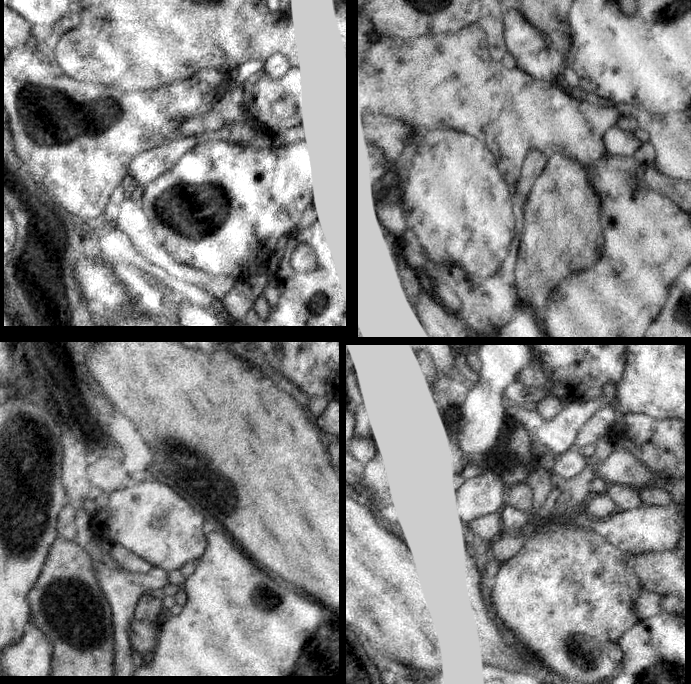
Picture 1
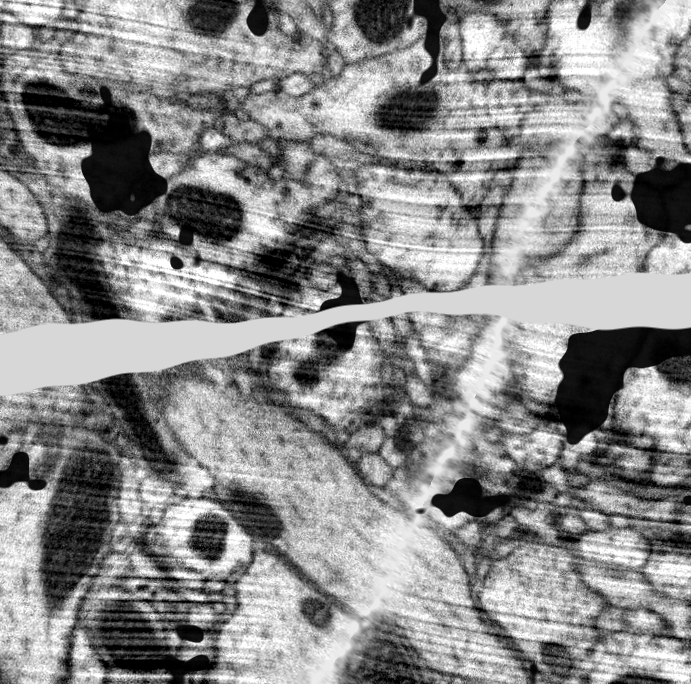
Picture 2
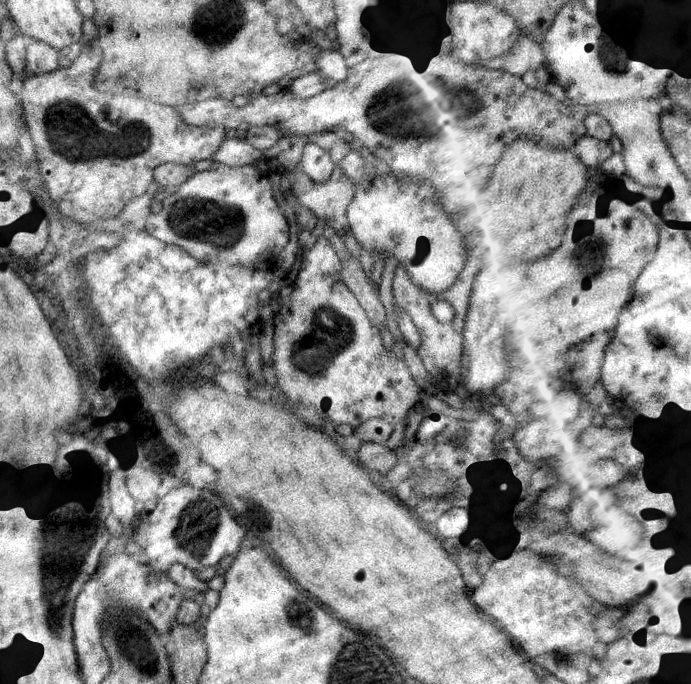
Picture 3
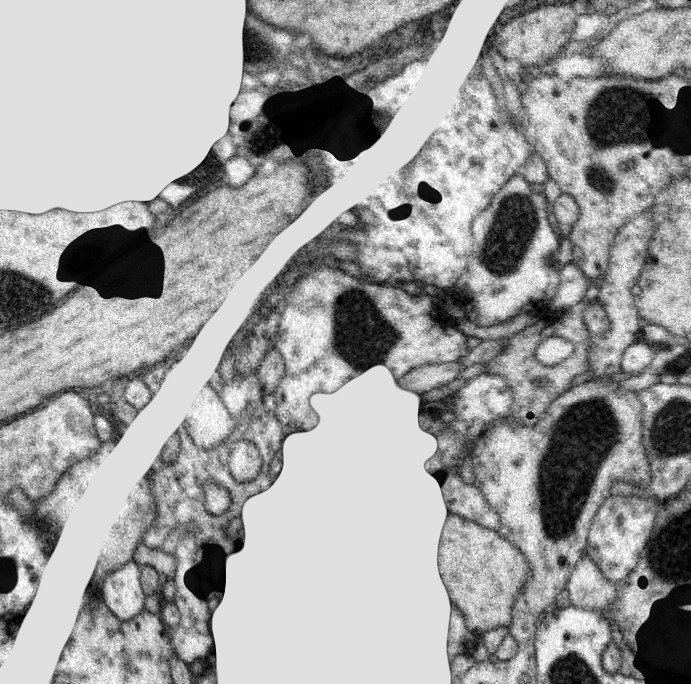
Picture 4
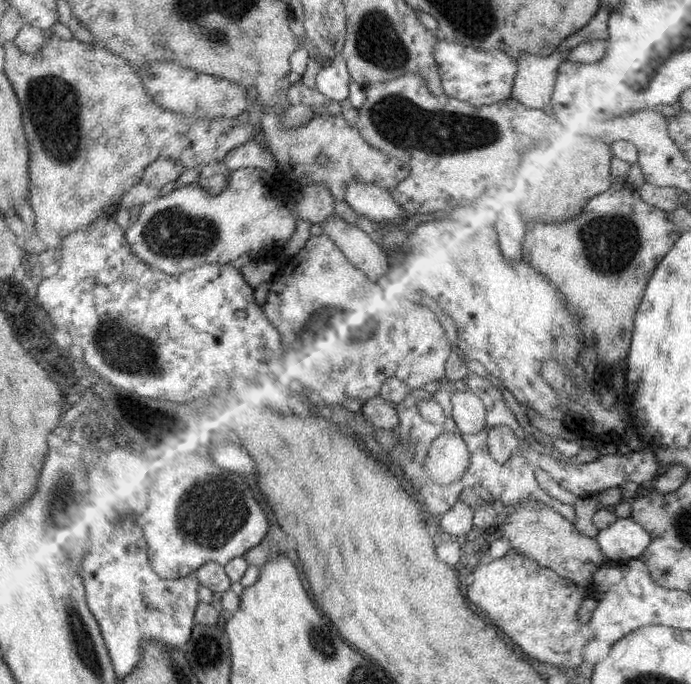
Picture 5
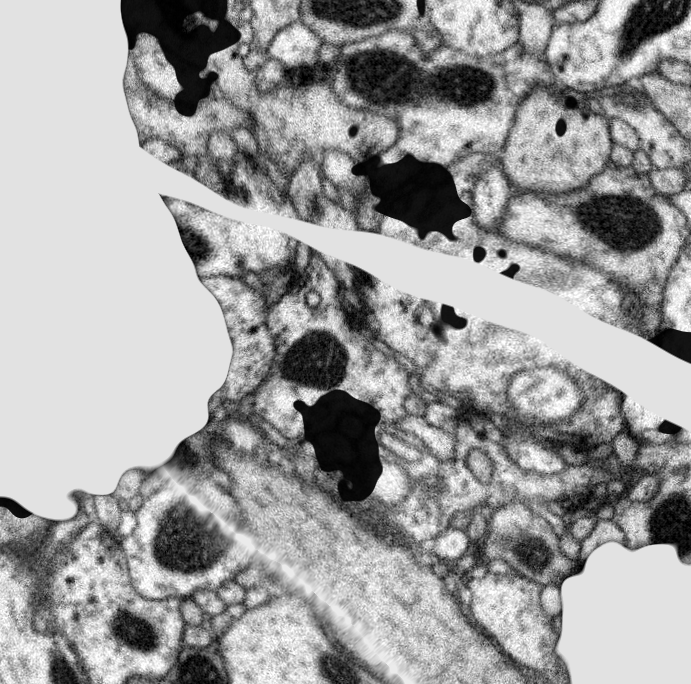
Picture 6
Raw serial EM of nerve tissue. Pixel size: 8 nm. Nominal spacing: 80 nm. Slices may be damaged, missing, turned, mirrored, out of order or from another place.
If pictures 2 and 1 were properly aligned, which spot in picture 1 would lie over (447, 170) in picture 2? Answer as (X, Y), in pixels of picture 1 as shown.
(487, 146)

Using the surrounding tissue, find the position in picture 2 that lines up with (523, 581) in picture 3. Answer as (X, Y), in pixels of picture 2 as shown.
(520, 579)

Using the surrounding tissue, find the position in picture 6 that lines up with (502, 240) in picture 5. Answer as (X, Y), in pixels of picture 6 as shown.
(477, 226)

